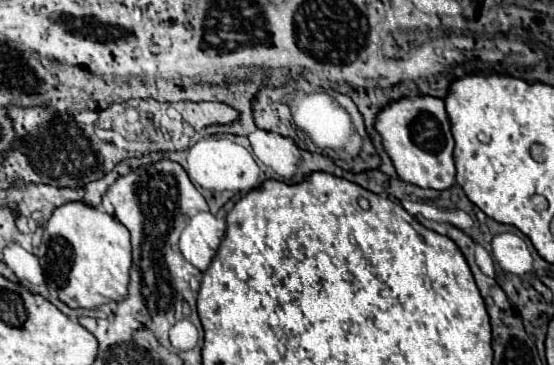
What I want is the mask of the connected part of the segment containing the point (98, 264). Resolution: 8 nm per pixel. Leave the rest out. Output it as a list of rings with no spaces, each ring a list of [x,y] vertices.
[[[83,203],[59,207],[43,227],[43,243],[35,251],[47,285],[53,285],[59,299],[71,309],[95,309],[105,303],[127,299],[131,243],[129,231],[105,211]]]

